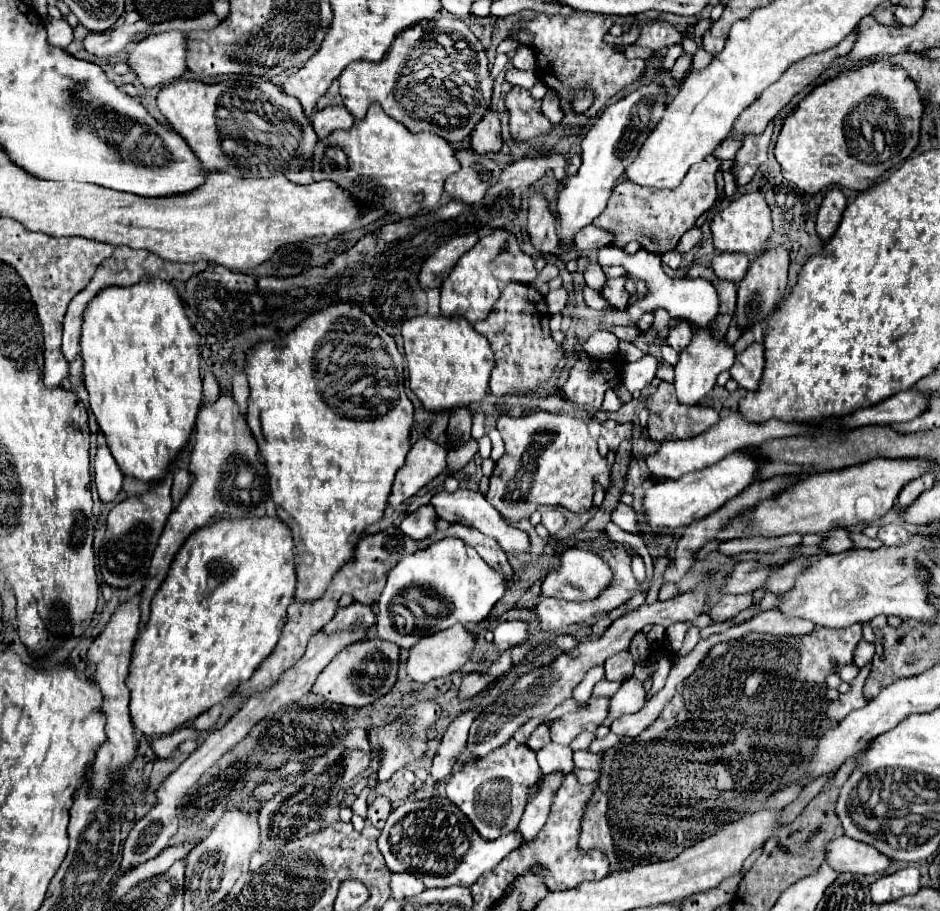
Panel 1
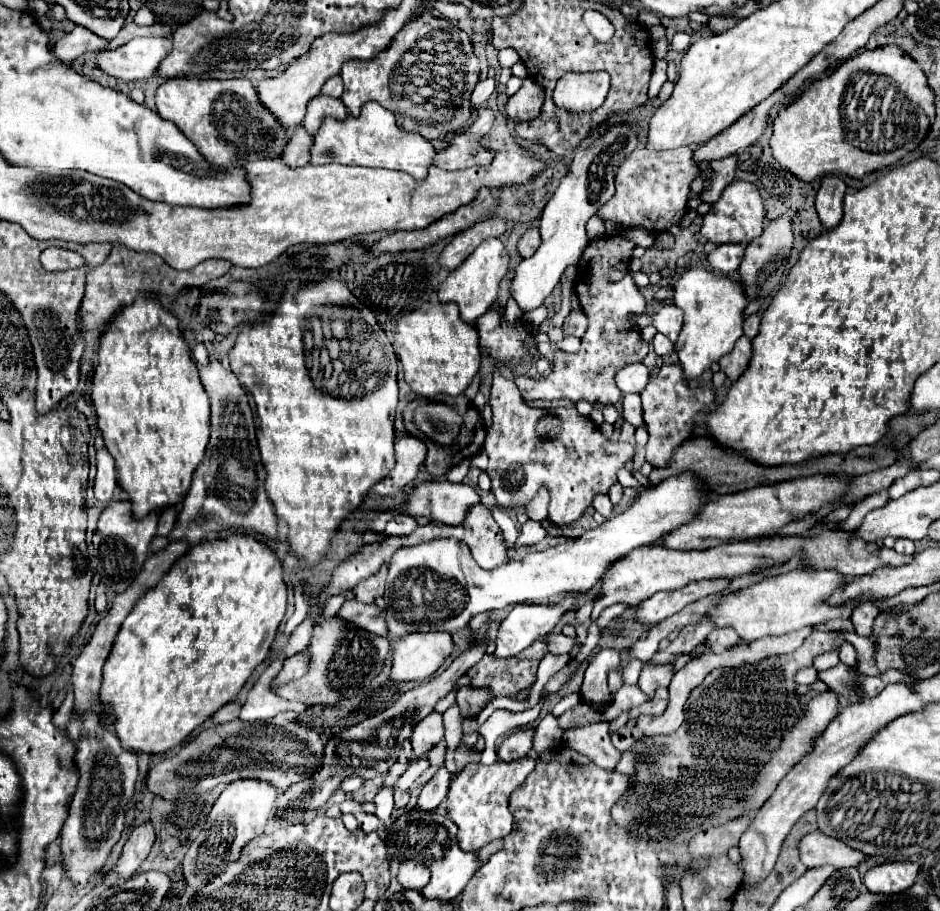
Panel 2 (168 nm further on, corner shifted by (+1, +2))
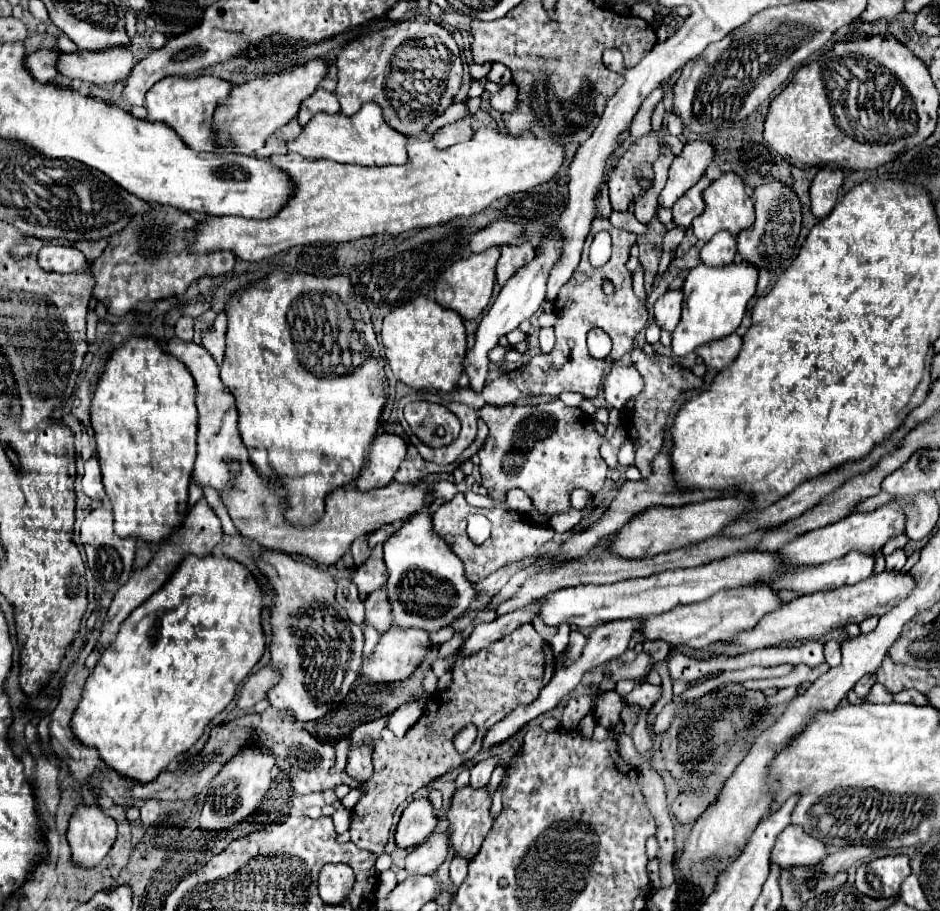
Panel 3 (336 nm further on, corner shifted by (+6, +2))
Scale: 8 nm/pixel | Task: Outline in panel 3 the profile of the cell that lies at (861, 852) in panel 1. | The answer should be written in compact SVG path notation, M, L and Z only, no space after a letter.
M789 825L779 833L775 849L771 849L771 863L789 869L795 865L815 865L827 857L825 843L809 837L801 827Z

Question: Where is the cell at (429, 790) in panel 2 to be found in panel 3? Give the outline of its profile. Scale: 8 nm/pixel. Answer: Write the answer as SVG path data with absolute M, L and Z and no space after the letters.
M421 797L417 801L411 801L405 807L395 831L397 847L411 849L415 845L421 845L433 833L435 825L437 825L437 819L429 799Z

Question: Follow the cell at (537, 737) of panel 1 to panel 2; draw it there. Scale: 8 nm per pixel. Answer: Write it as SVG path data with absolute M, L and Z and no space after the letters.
M524 727L520 731L512 731L502 745L498 747L498 759L520 759L532 749L534 727Z

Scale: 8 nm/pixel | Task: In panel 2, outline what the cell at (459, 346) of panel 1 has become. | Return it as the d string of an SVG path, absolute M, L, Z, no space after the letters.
M438 303L428 309L416 309L396 323L394 351L404 367L404 379L414 393L434 399L436 395L462 395L480 369L478 331L460 321L456 303Z

